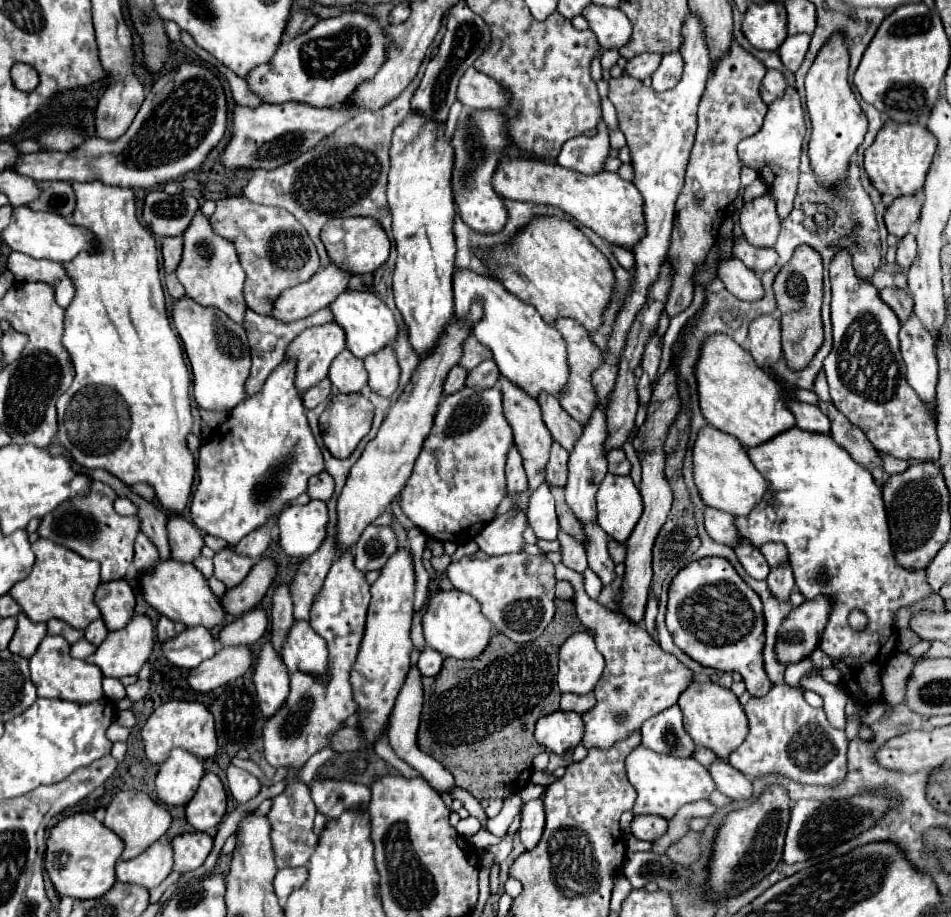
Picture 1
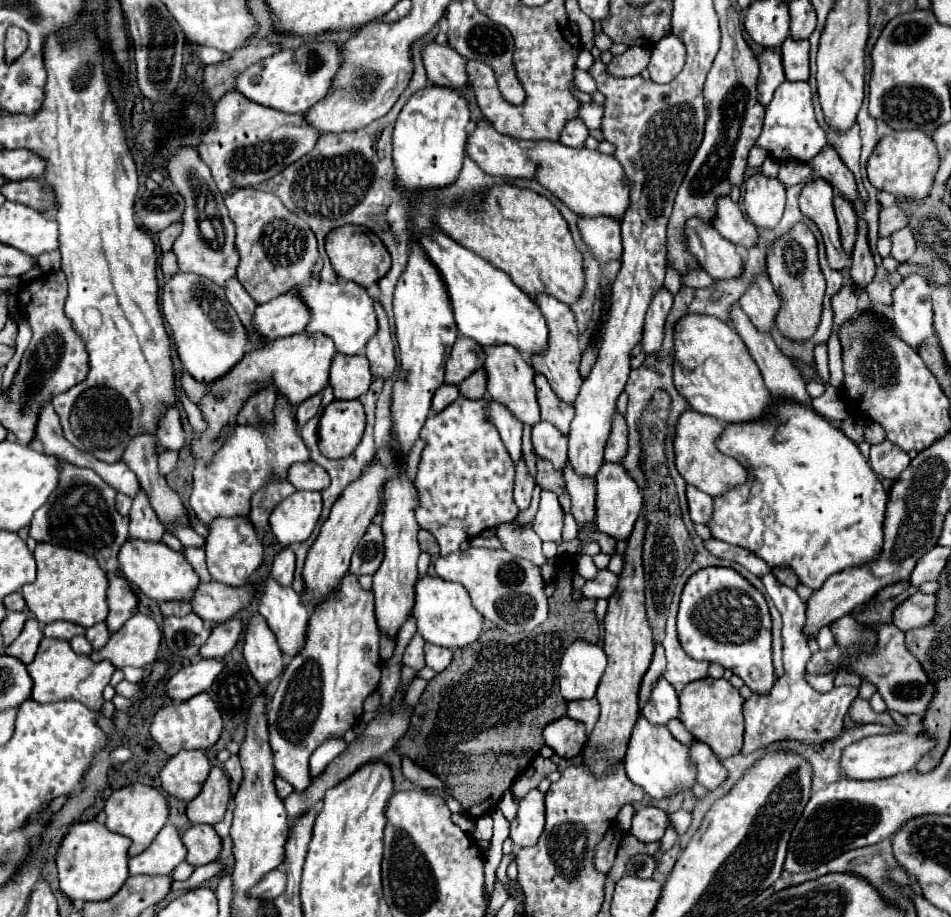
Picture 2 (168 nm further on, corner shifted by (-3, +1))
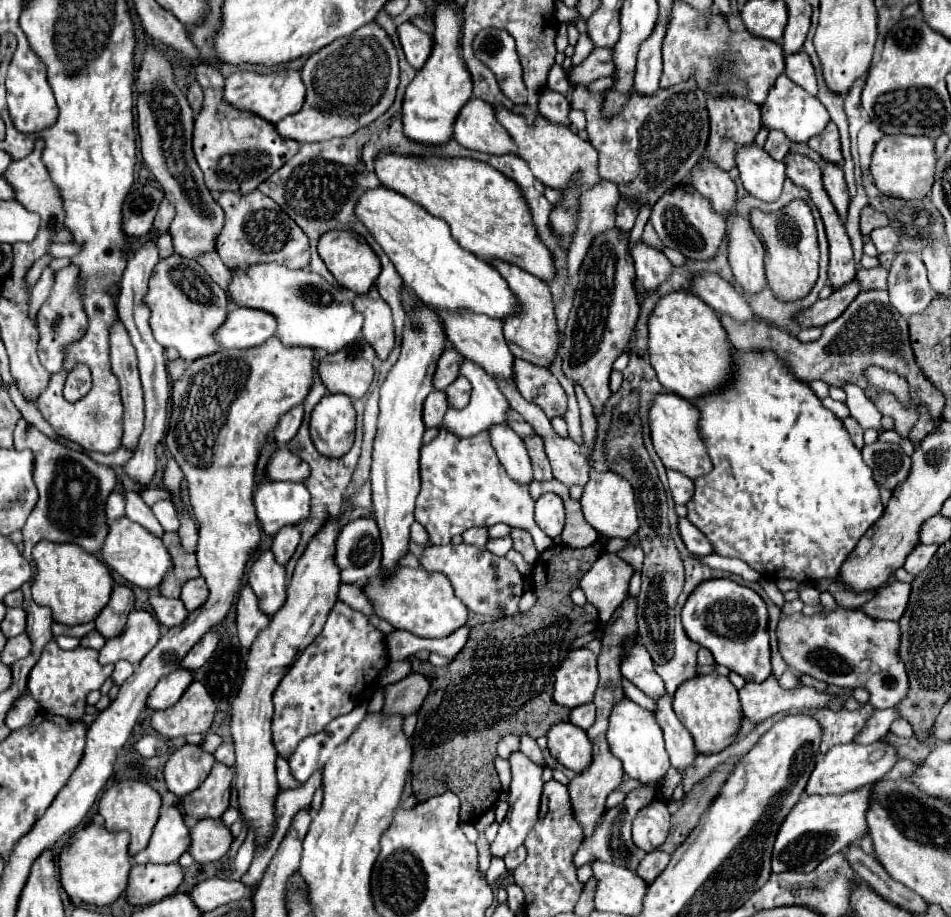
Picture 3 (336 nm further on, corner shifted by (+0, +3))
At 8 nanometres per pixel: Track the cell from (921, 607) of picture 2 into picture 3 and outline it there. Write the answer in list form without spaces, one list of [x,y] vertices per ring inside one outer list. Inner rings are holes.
[[[893,582],[877,590],[873,600],[869,600],[863,606],[863,612],[877,620],[899,620],[903,616],[903,610],[907,610],[911,594],[911,584],[905,582]]]

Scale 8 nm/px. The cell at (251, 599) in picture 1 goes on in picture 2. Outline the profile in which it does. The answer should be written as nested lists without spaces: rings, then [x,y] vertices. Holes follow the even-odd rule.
[[[212,580],[206,584],[198,584],[190,604],[192,604],[192,612],[198,614],[202,620],[226,622],[240,608],[248,606],[252,598],[254,598],[252,586],[232,588],[232,586]]]

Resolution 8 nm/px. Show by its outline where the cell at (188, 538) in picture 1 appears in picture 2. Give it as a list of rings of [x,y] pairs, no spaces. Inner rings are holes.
[[[138,434],[124,450],[122,462],[138,476],[140,486],[146,490],[152,508],[162,522],[188,526],[188,512],[178,494],[166,484],[156,466],[156,448],[152,434]]]

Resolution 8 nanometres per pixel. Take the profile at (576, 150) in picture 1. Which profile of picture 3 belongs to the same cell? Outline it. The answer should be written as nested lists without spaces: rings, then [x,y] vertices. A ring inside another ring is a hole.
[[[545,90],[539,102],[541,108],[541,116],[553,124],[563,124],[563,126],[571,126],[569,120],[569,112],[571,112],[571,104],[567,102],[567,98],[563,98],[561,94],[553,92],[553,90]]]

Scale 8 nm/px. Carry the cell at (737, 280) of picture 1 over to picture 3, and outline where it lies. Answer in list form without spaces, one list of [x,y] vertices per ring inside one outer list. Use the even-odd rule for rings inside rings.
[[[677,186],[673,192],[667,192],[651,212],[651,224],[661,238],[661,242],[669,248],[679,250],[691,260],[711,260],[717,254],[725,238],[725,218],[711,210],[707,198],[703,198],[697,190],[685,190],[685,186]]]

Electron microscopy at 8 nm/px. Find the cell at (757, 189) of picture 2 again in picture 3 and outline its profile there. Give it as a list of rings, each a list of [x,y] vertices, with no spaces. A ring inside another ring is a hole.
[[[751,144],[749,148],[741,148],[737,154],[737,170],[739,170],[739,178],[743,182],[743,188],[747,190],[747,194],[763,200],[763,202],[775,202],[779,200],[779,194],[783,190],[783,182],[787,180],[785,176],[785,164],[773,160],[763,148]]]

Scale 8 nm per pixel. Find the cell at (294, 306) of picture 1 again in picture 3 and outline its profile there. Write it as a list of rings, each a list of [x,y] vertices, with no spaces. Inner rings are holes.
[[[235,306],[229,310],[227,322],[215,332],[215,340],[223,348],[253,348],[275,334],[275,318],[263,310],[247,310]]]

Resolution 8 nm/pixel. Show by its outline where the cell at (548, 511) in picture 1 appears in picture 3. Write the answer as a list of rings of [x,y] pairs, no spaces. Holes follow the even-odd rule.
[[[553,492],[543,494],[535,504],[535,522],[549,538],[557,538],[565,524],[563,500]]]

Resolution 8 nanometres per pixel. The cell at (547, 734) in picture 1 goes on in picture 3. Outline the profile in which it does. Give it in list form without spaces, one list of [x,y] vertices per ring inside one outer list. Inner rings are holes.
[[[559,722],[547,732],[547,746],[551,756],[565,768],[579,772],[591,762],[591,742],[583,728],[571,722]]]

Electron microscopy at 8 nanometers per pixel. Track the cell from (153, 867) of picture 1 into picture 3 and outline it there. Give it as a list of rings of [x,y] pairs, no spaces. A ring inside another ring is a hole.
[[[171,806],[163,808],[159,822],[153,830],[149,846],[135,854],[133,864],[171,864],[181,858],[181,854],[189,848],[189,830],[183,822],[181,812]]]

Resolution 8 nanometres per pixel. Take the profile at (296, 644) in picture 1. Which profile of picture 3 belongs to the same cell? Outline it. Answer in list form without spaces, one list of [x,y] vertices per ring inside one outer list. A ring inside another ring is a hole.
[[[259,552],[249,568],[251,588],[259,600],[259,608],[273,616],[287,600],[287,576],[285,568],[275,562],[273,552]]]

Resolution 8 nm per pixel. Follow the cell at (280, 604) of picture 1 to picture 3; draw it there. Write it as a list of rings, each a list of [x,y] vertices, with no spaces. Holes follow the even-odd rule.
[[[285,526],[283,530],[279,530],[279,534],[273,538],[273,554],[275,554],[275,560],[279,564],[287,564],[289,558],[293,556],[295,552],[295,546],[299,544],[299,528],[297,526]]]

